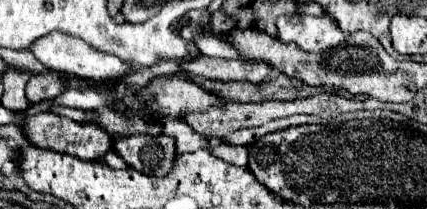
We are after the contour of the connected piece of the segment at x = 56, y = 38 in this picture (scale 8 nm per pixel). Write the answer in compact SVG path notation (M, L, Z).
M51 32L49 36L41 36L41 40L35 40L31 44L31 52L37 56L37 60L53 72L63 72L69 76L79 76L79 78L91 78L91 80L109 80L109 78L121 78L127 76L131 72L131 66L125 64L123 60L119 60L117 56L99 52L95 48L91 48L87 42L83 42L81 38L63 34L63 32Z

